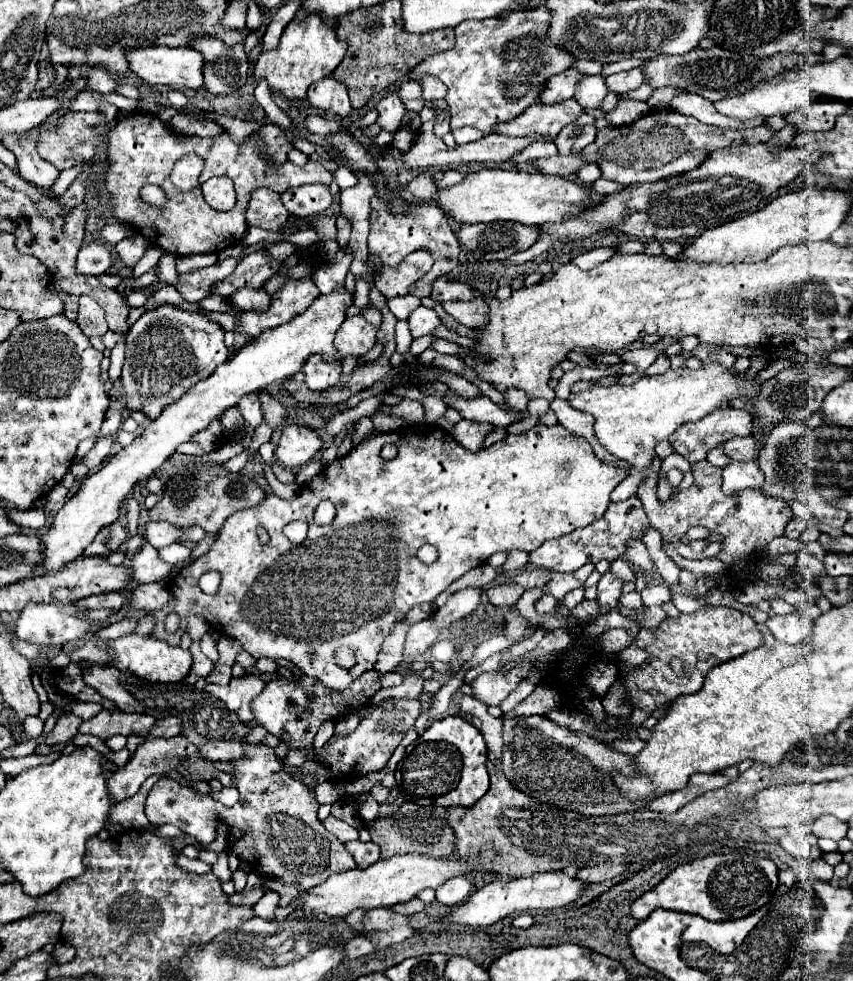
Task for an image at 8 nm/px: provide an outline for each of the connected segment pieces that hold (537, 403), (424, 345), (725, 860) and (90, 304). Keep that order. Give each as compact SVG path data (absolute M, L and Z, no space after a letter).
M535 398L529 402L527 406L529 414L535 414L535 416L543 416L547 410L549 410L549 400L543 400L543 398Z
M423 336L423 338L417 338L417 340L413 340L409 352L411 352L413 356L419 356L419 354L425 352L427 348L431 348L431 342L433 342L433 340L437 340L437 338L435 338L435 336Z
M749 854L707 856L677 866L663 882L633 902L631 914L637 920L645 920L655 908L667 908L677 912L691 912L715 922L737 920L765 906L777 886L777 866L769 858L757 858Z
M85 294L79 296L77 324L85 336L103 336L109 330L107 320L105 320L105 312L91 296L85 296Z

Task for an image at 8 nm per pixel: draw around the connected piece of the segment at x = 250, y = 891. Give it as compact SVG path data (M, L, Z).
M245 888L243 892L235 892L233 896L229 896L229 902L231 904L243 904L243 906L255 906L257 904L257 900L263 896L263 888Z

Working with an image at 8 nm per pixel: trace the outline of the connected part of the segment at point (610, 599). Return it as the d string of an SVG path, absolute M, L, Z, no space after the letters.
M611 570L601 576L599 586L597 586L597 606L599 606L599 614L609 614L609 612L613 612L613 610L619 608L621 586L623 586L623 580L617 578Z

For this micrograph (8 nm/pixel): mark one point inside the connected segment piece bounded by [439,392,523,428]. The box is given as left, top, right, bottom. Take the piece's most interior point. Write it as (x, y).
(481, 409)

